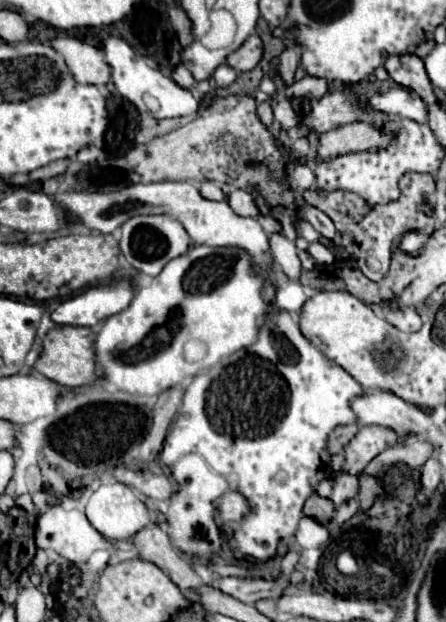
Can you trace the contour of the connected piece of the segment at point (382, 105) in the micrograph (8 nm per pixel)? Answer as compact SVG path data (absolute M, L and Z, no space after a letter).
M392 88L388 92L374 94L368 98L366 108L372 108L374 112L390 114L390 116L412 118L416 122L426 120L426 104L414 90L408 90L408 88Z

